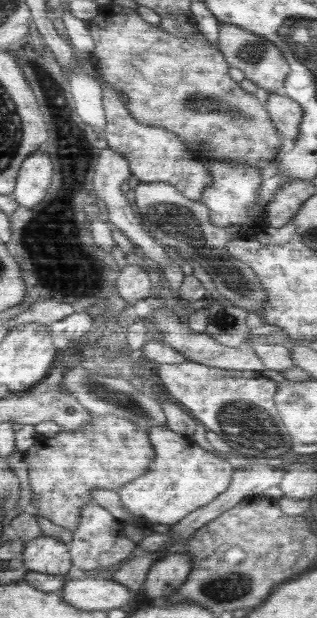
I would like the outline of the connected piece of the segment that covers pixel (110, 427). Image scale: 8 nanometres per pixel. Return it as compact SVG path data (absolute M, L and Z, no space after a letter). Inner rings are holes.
M90 412L90 422L85 427L69 432L59 430L54 439L38 437L34 445L23 453L29 471L32 503L36 507L34 514L41 515L53 524L73 532L79 524L83 508L93 501L91 494L95 489L116 491L146 473L146 468L155 456L148 432L147 429L139 429L131 421L119 419L115 414L97 415Z

